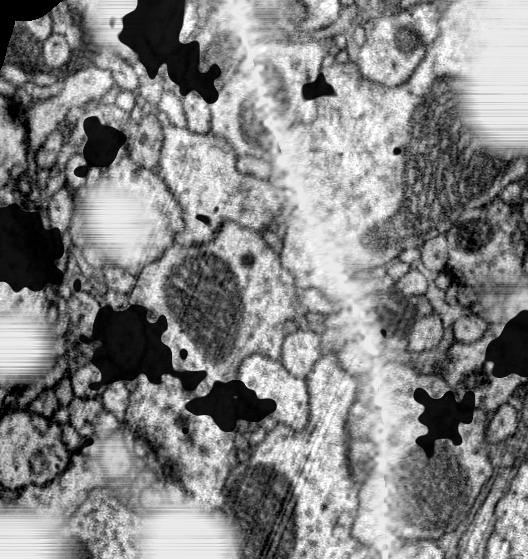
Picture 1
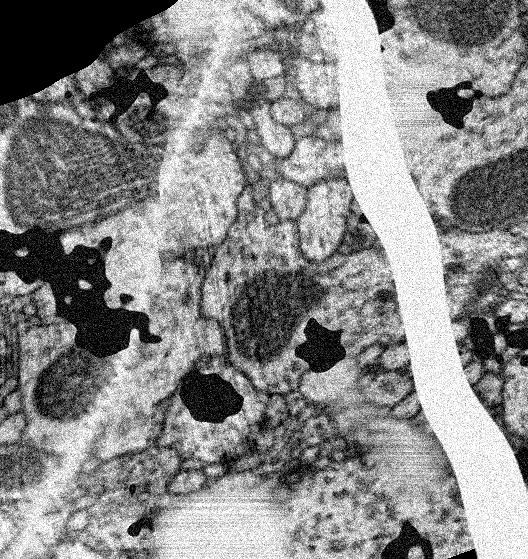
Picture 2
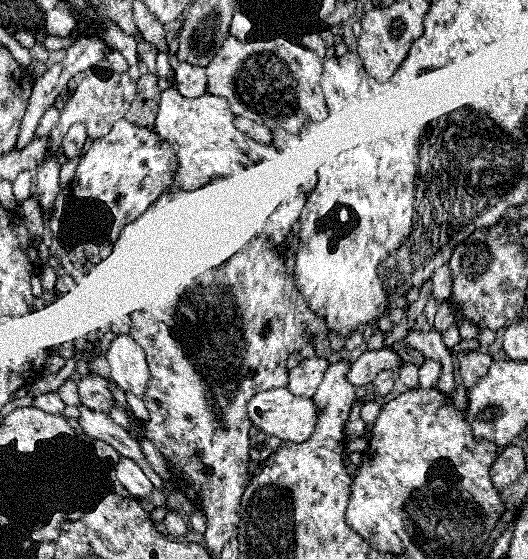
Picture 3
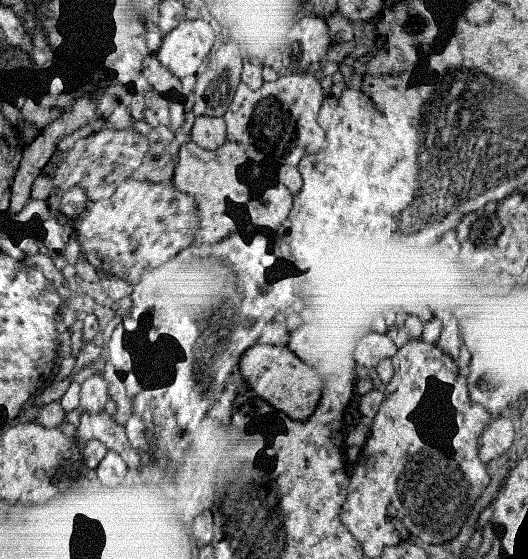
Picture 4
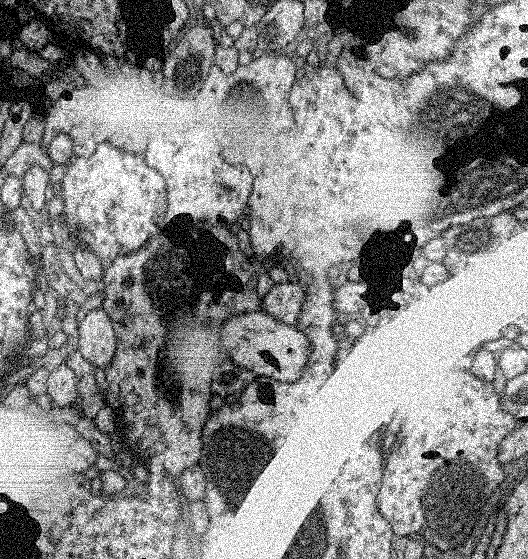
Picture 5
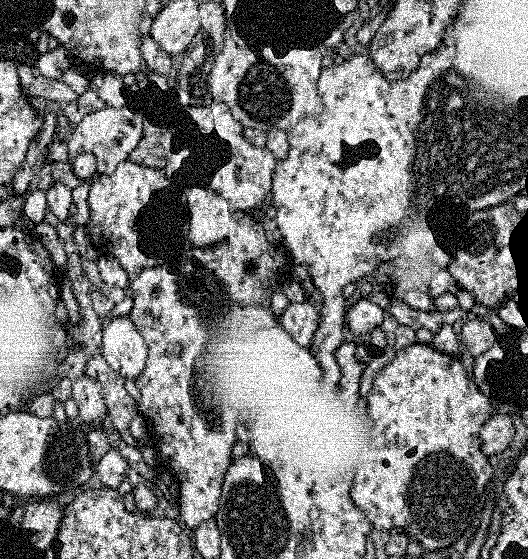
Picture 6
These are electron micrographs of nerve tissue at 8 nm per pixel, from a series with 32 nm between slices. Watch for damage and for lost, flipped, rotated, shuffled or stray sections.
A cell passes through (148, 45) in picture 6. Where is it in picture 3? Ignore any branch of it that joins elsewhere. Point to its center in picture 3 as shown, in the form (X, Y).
(153, 31)

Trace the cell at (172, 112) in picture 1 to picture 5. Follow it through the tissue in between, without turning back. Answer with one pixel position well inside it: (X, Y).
(145, 75)

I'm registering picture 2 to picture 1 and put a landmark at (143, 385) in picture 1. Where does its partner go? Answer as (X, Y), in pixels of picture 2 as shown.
(367, 342)

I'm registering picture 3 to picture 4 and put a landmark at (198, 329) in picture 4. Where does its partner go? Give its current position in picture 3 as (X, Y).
(205, 380)

